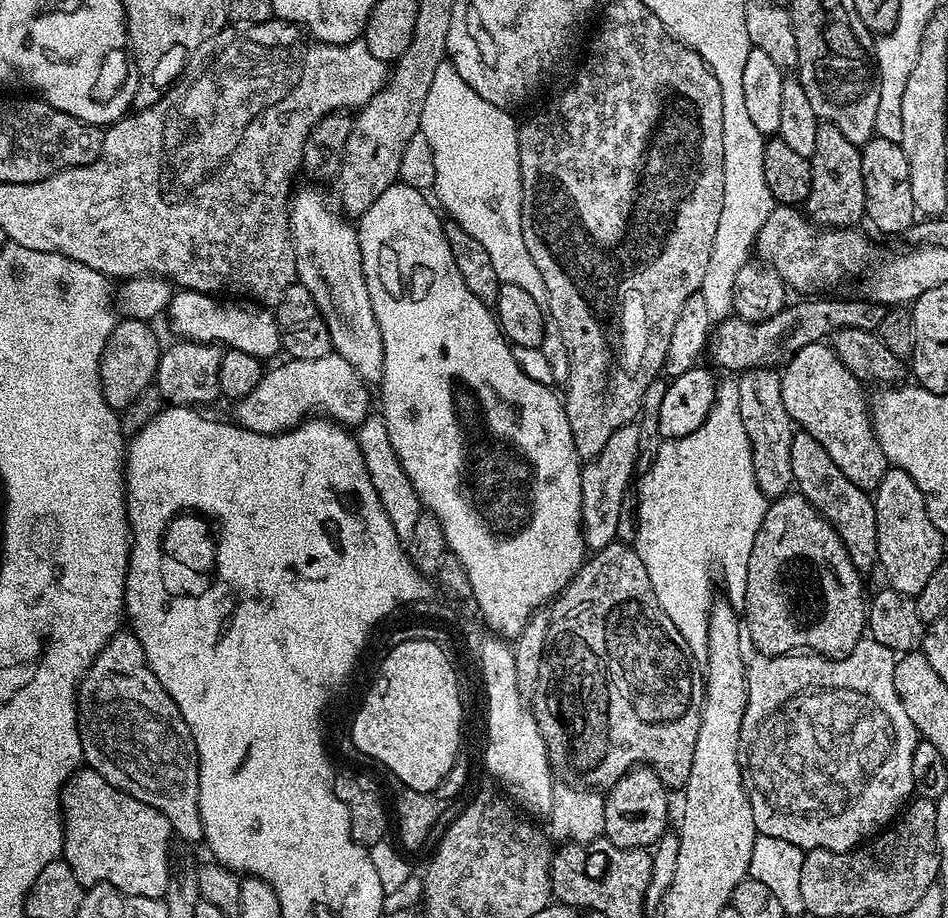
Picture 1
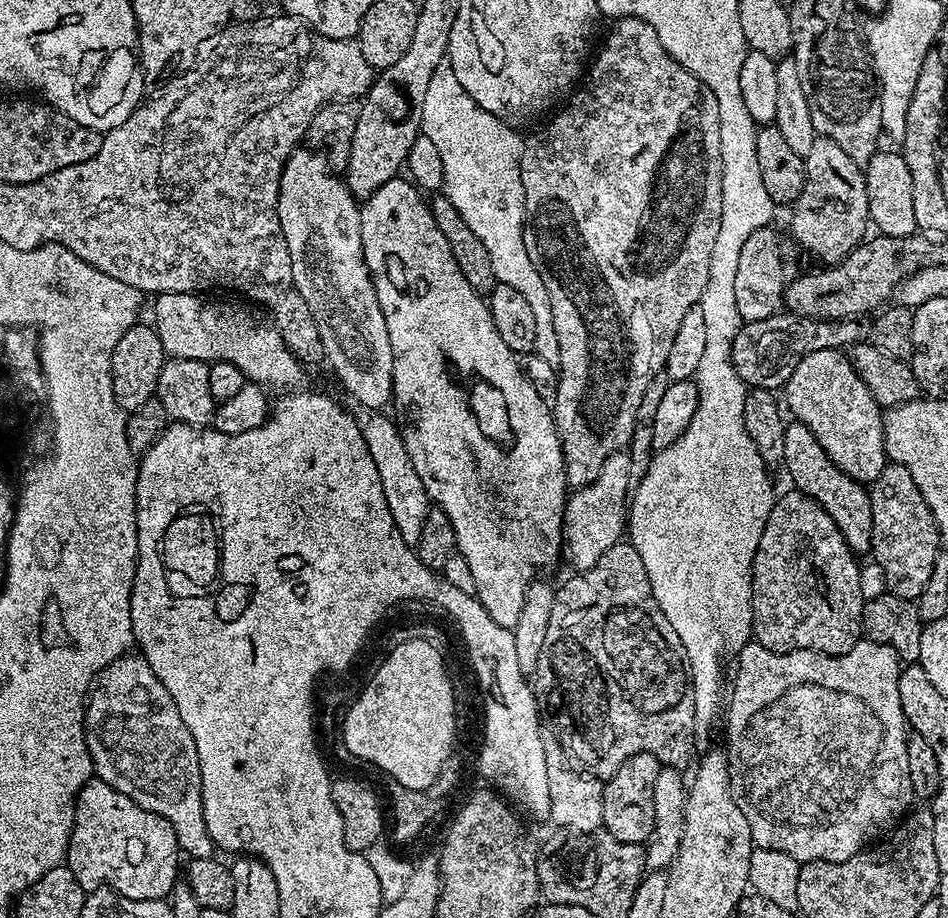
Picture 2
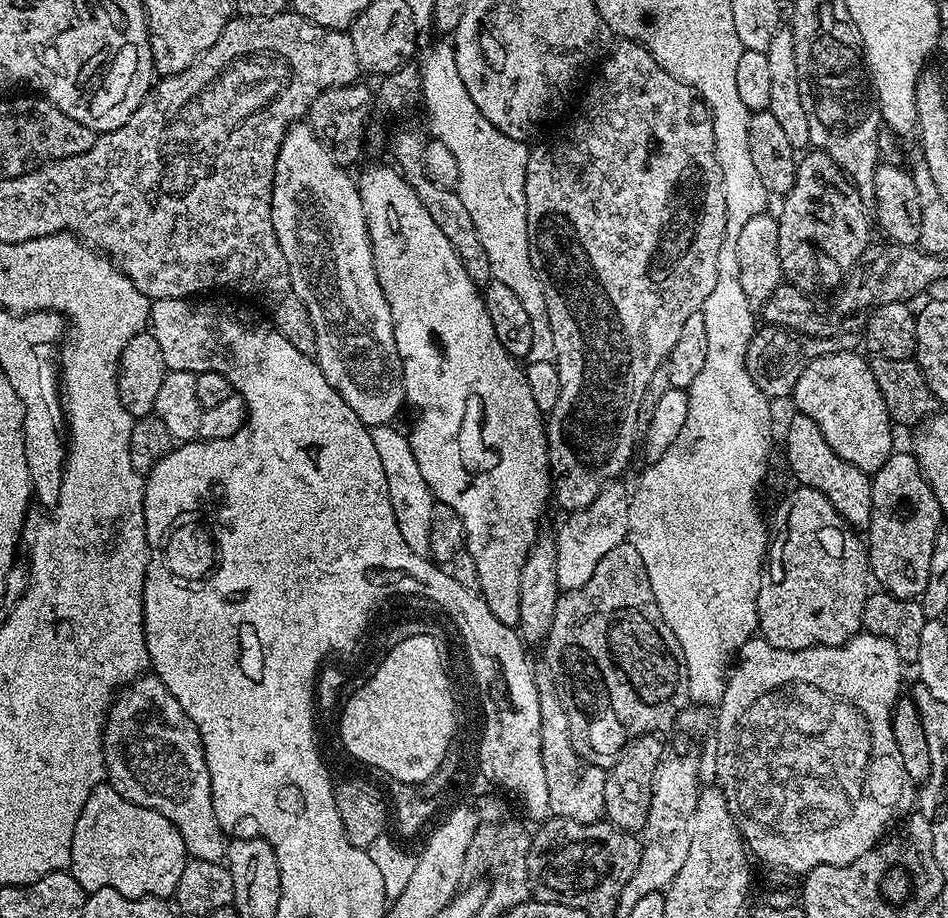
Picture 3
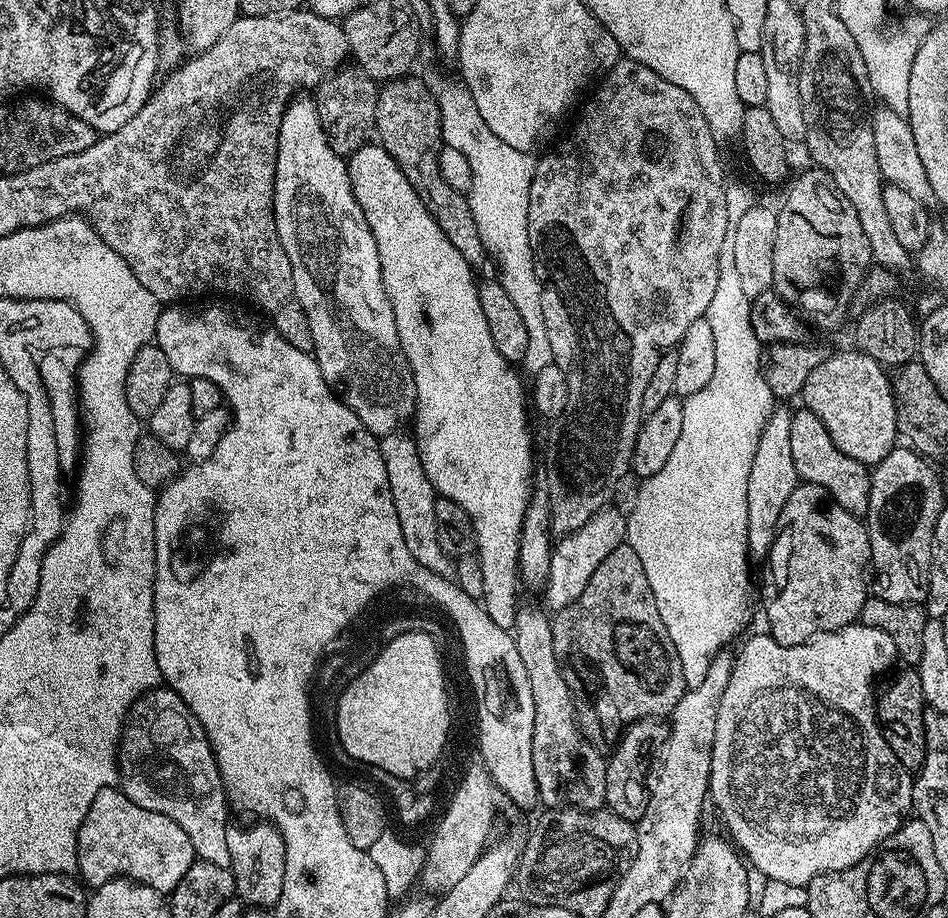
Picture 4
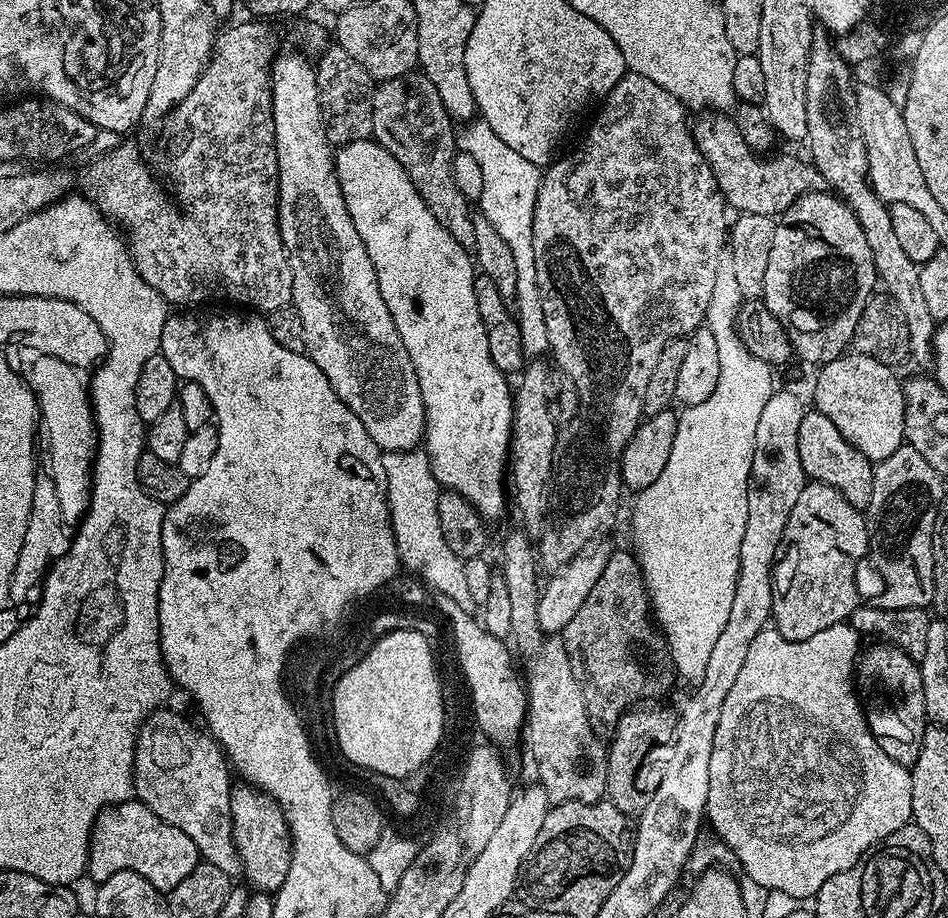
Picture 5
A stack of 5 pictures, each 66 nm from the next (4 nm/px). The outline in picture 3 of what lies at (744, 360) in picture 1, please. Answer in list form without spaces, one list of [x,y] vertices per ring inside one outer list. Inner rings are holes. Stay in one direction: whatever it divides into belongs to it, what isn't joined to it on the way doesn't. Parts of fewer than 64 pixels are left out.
[[[764,326],[757,331],[752,337],[748,347],[748,368],[749,374],[753,376],[754,382],[757,383],[758,390],[762,390],[765,396],[775,398],[775,396],[791,397],[794,386],[802,374],[806,361],[813,360],[826,354],[835,352],[854,352],[861,347],[862,336],[859,331],[838,332],[834,336],[810,336],[792,331],[791,328],[782,328],[779,326]]]

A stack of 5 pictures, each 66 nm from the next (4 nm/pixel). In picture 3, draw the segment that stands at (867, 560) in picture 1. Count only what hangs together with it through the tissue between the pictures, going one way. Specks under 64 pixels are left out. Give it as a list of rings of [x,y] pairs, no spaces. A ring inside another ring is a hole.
[[[793,415],[788,429],[784,432],[784,456],[788,459],[788,468],[796,475],[797,485],[818,490],[818,494],[826,494],[830,498],[830,506],[838,510],[841,518],[851,528],[867,530],[872,513],[872,476],[858,470],[858,466],[850,466],[846,458],[838,458],[834,450],[830,450],[830,442],[818,430],[818,422],[814,418]]]

